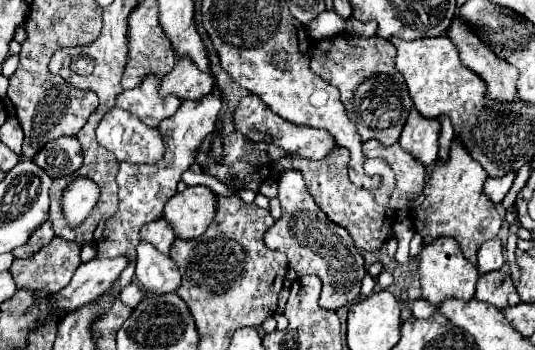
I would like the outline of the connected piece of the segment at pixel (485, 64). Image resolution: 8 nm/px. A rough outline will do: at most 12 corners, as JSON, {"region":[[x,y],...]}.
{"region":[[452,21],[462,63],[486,81],[488,97],[512,101],[518,71],[478,35]]}

